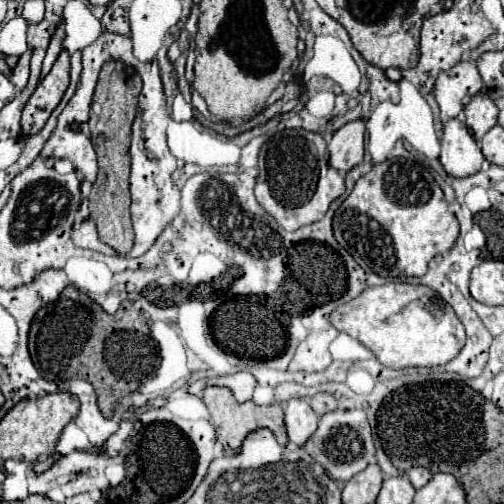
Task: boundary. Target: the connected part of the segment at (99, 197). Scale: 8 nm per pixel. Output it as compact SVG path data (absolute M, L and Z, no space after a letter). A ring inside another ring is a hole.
M108 61L102 65L96 93L90 105L90 131L94 149L98 155L98 179L90 193L90 217L96 221L100 239L114 247L120 255L126 255L134 245L134 229L130 221L130 197L124 197L124 177L130 177L130 135L132 121L136 117L138 95L142 89L142 79L134 67L122 61Z

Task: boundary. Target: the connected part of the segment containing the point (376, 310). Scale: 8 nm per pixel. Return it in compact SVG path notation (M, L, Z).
M402 281L364 289L358 297L332 311L330 323L367 348L368 357L378 360L386 374L390 374L390 367L446 365L466 341L464 325L434 289Z

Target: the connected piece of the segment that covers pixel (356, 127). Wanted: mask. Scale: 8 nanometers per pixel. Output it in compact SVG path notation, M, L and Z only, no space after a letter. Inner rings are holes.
M354 119L342 125L328 143L330 163L334 169L346 173L364 159L364 121Z

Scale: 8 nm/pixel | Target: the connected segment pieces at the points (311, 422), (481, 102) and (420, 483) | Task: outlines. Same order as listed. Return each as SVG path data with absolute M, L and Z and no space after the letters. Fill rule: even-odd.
M290 399L284 409L284 421L288 429L288 439L304 445L304 441L316 431L318 415L312 411L310 403L306 399Z
M476 93L464 107L464 113L466 113L466 125L470 127L476 141L480 141L484 133L488 133L498 121L498 107L484 93Z
M412 467L412 469L408 471L408 479L410 479L410 483L412 483L416 489L420 489L420 487L424 487L424 485L432 479L432 471L426 469L426 467Z

